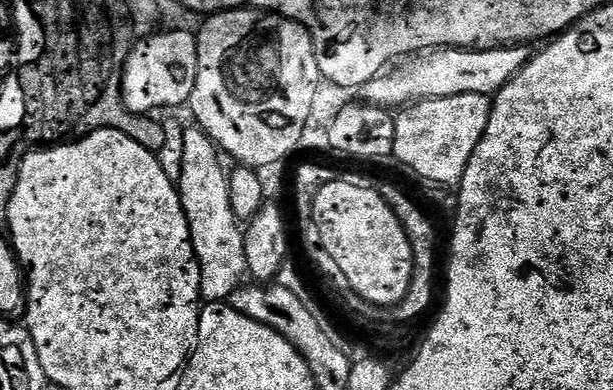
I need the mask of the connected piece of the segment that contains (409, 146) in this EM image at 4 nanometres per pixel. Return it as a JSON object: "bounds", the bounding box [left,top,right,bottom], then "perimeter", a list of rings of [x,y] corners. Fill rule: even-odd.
{"bounds":[395,95,492,187],"perimeter":[[[451,95],[447,99],[418,101],[408,106],[395,117],[395,161],[418,173],[423,180],[434,181],[437,187],[460,186],[467,163],[471,163],[475,147],[479,147],[479,139],[487,131],[492,106],[487,95]]]}

